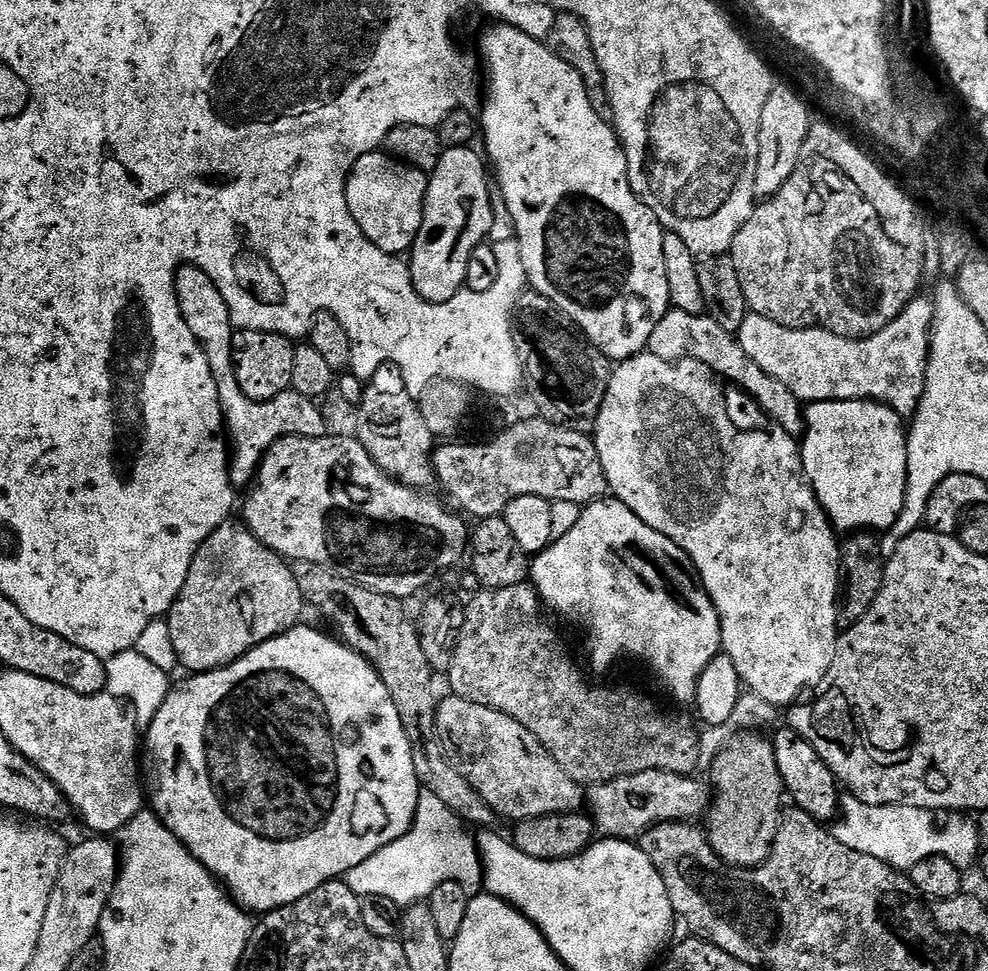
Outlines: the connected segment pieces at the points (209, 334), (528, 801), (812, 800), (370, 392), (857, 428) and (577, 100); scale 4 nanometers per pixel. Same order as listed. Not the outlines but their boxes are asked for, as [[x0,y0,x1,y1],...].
[[176,264,328,490],[436,695,585,822],[770,726,842,822],[355,364,437,490],[799,400,908,534],[478,22,672,362]]

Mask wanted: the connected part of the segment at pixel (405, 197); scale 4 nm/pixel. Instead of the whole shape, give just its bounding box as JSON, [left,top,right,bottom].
[346,150,429,254]

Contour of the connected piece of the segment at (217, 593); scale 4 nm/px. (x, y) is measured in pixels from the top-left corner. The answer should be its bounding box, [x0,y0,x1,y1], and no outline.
[166,522,306,674]

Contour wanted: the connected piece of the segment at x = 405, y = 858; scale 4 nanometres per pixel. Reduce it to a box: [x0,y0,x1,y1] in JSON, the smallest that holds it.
[343,792,484,906]

